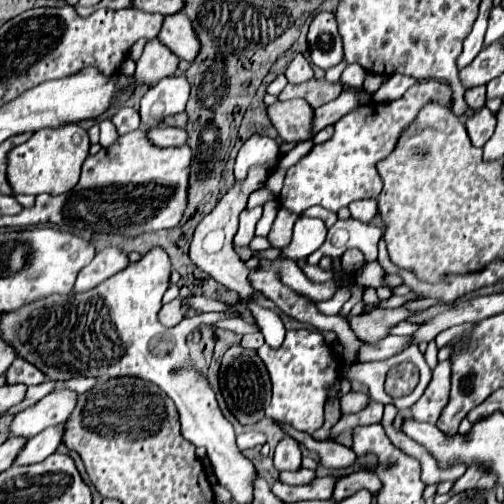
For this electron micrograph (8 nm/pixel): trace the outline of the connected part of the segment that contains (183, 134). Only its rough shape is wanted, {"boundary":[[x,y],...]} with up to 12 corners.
{"boundary":[[158,127],[150,141],[158,147],[180,147],[188,141],[182,127]]}

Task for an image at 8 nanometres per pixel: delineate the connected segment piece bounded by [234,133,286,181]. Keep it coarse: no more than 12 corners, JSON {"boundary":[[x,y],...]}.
{"boundary":[[250,135],[242,143],[236,181],[244,181],[250,167],[280,167],[284,141]]}

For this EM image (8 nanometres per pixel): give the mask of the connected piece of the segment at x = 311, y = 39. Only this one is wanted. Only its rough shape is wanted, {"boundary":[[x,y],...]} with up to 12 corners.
{"boundary":[[322,11],[308,31],[310,59],[330,69],[344,59],[336,15]]}

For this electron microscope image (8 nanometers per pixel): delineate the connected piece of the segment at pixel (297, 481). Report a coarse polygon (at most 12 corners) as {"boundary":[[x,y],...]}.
{"boundary":[[300,469],[280,473],[282,483],[308,485],[316,479],[316,471]]}

